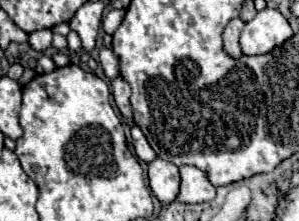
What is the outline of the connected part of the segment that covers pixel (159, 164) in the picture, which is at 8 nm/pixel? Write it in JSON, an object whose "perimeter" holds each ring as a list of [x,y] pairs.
{"perimeter":[[[155,159],[149,163],[147,169],[147,177],[149,177],[149,187],[155,193],[155,197],[163,203],[169,205],[177,199],[177,189],[179,189],[179,169],[177,165],[163,161],[163,159]]]}

